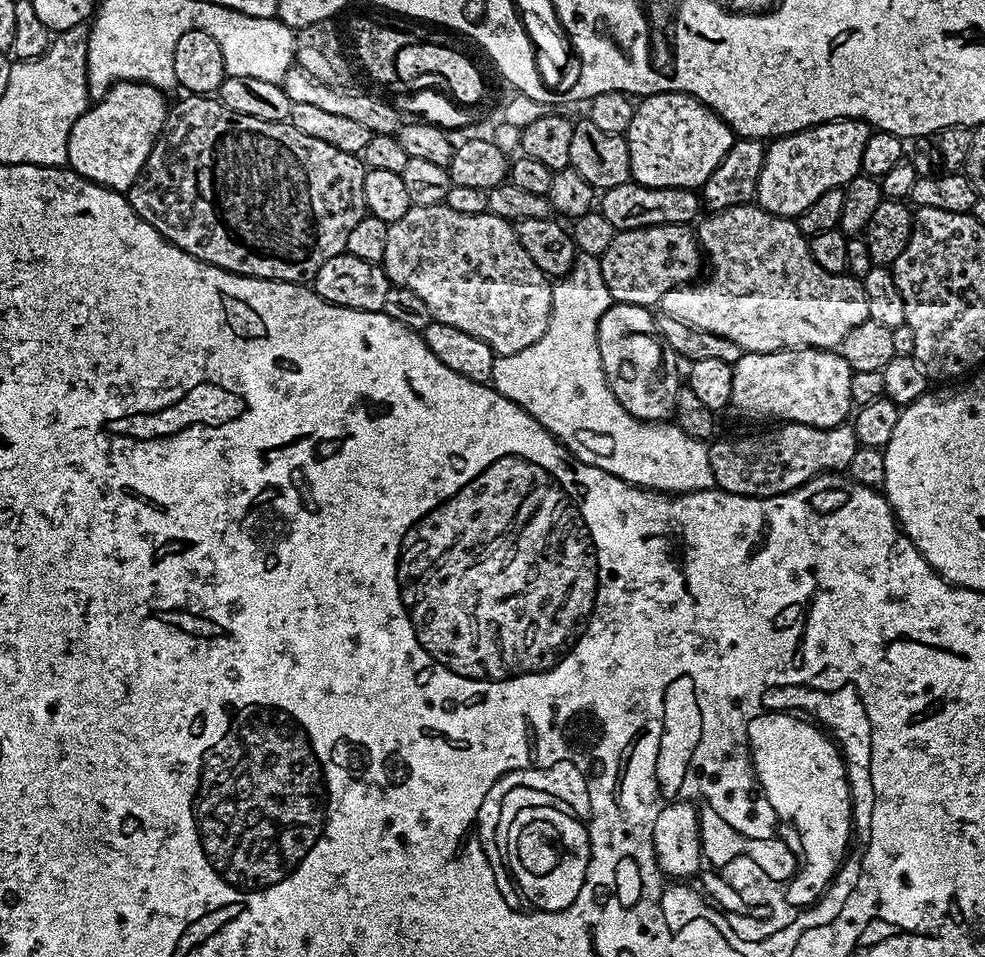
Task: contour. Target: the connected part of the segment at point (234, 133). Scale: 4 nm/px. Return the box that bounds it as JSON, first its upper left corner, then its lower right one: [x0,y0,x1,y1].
[126,94,366,284]

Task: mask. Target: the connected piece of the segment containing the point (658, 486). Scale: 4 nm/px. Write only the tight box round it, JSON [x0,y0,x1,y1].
[492,282,715,494]

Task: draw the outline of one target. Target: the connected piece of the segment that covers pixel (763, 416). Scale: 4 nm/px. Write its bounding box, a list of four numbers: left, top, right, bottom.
[731,348,854,428]

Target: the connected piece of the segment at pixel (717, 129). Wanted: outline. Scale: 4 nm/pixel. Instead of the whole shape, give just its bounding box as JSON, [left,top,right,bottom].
[626,92,734,189]

